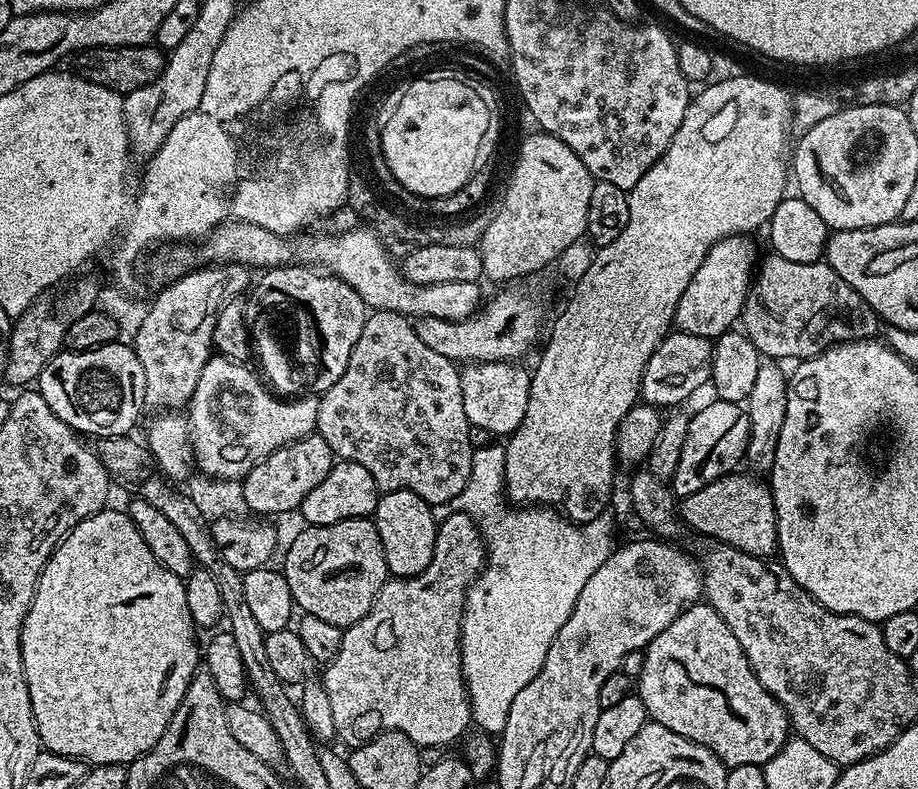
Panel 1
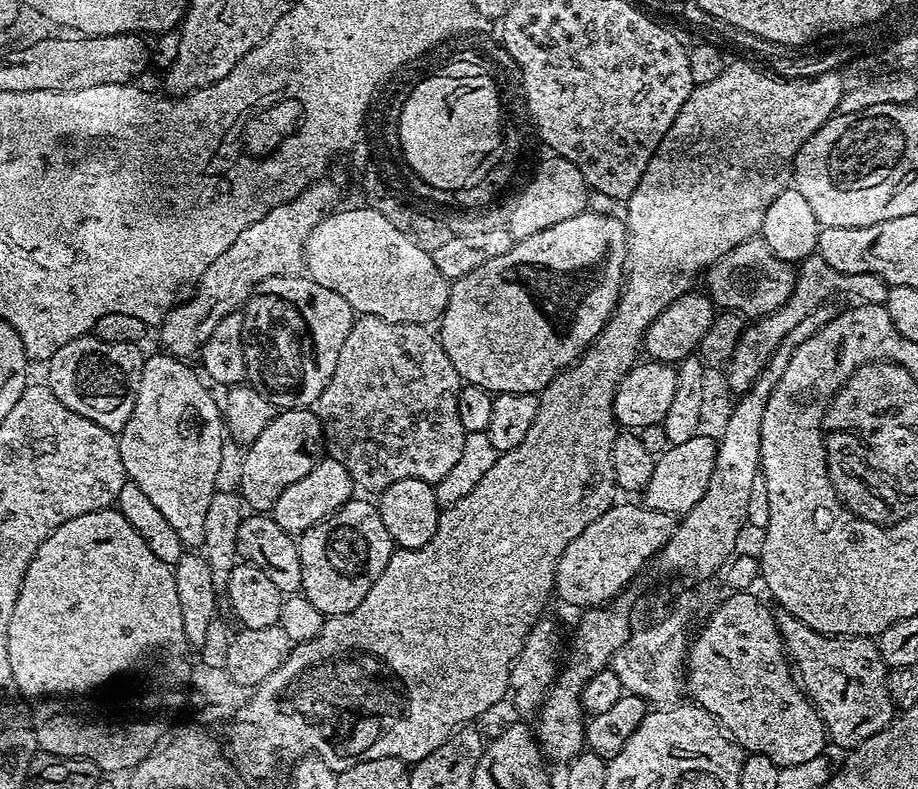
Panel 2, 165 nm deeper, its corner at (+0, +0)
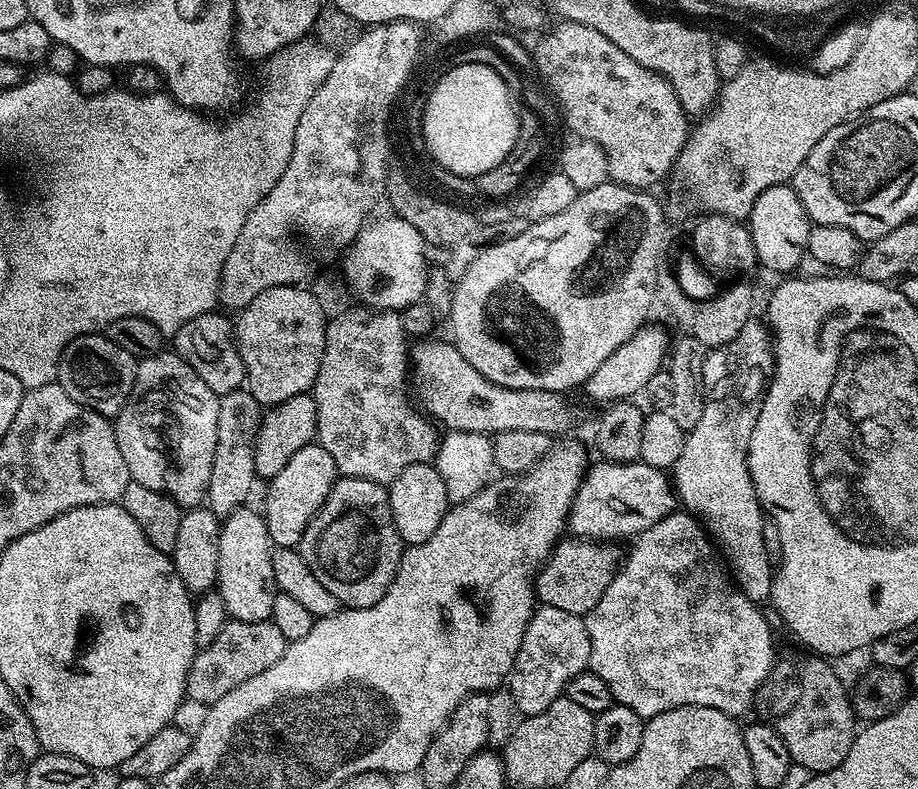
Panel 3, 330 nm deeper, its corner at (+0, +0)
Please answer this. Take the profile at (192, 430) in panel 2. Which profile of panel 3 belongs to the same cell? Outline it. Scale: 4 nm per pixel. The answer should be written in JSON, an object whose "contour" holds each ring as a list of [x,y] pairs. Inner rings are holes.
{"contour":[[[165,350],[159,352],[156,356],[143,357],[137,363],[136,381],[132,387],[131,394],[128,395],[128,401],[124,403],[123,410],[118,413],[114,420],[116,437],[118,438],[118,450],[122,450],[122,458],[126,461],[126,470],[128,471],[131,483],[150,486],[150,490],[158,490],[162,494],[174,498],[174,502],[180,505],[181,509],[187,510],[201,507],[206,500],[207,486],[210,482],[210,470],[214,461],[215,443],[218,442],[218,410],[220,399],[221,397],[216,396],[214,390],[210,390],[210,386],[206,386],[206,382],[202,382],[202,378],[198,378],[198,374],[194,374],[194,370],[190,370],[187,362],[181,356],[176,355],[175,351]]]}

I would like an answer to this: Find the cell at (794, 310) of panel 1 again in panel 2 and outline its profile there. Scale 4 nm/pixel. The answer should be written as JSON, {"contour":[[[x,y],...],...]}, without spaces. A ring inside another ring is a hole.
{"contour":[[[753,238],[742,242],[742,246],[734,246],[730,254],[722,254],[718,262],[714,262],[706,273],[708,279],[707,295],[712,297],[713,304],[729,312],[739,312],[745,318],[759,318],[778,310],[790,298],[796,285],[797,269],[789,261],[778,258],[770,246],[766,246],[763,238]]]}

